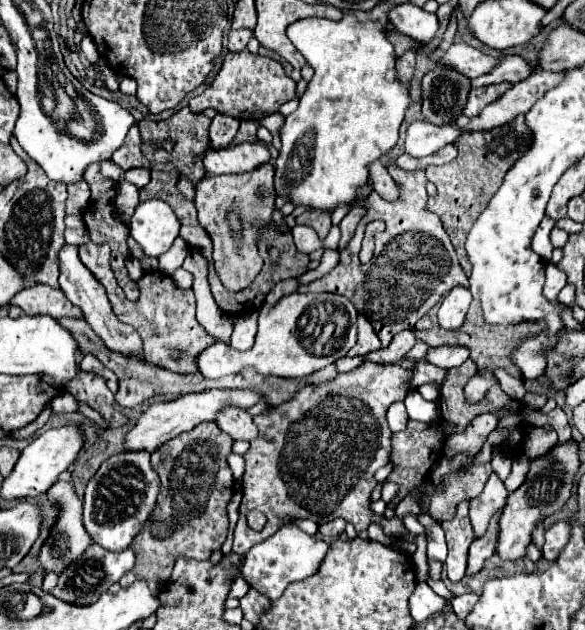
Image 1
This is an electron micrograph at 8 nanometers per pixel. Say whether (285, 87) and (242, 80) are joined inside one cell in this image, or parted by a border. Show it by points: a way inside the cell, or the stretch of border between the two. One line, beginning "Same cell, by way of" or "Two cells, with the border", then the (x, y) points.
Same cell, by way of (262, 76)

